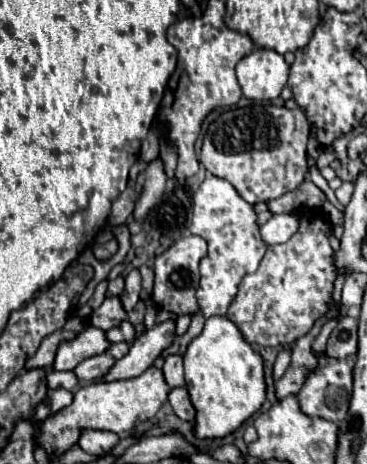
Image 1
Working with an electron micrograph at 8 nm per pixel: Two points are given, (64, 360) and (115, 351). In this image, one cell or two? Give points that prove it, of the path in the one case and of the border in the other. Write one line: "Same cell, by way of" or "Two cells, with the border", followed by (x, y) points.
Two cells, with the border (74, 371), (74, 368), (80, 362), (83, 362), (86, 358), (102, 354), (111, 344)

